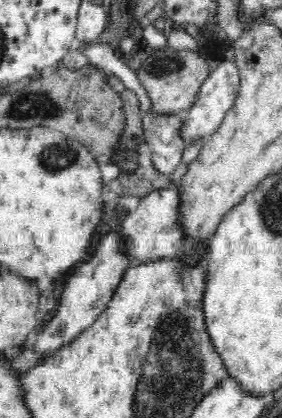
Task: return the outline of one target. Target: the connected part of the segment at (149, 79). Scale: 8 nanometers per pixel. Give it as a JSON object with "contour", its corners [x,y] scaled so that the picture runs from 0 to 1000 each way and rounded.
{"contour":[[[599,115],[543,122],[479,165],[486,187],[543,242],[543,266],[557,270],[660,270],[699,244],[706,215],[748,172],[734,139],[720,139],[699,120],[613,122]]]}

